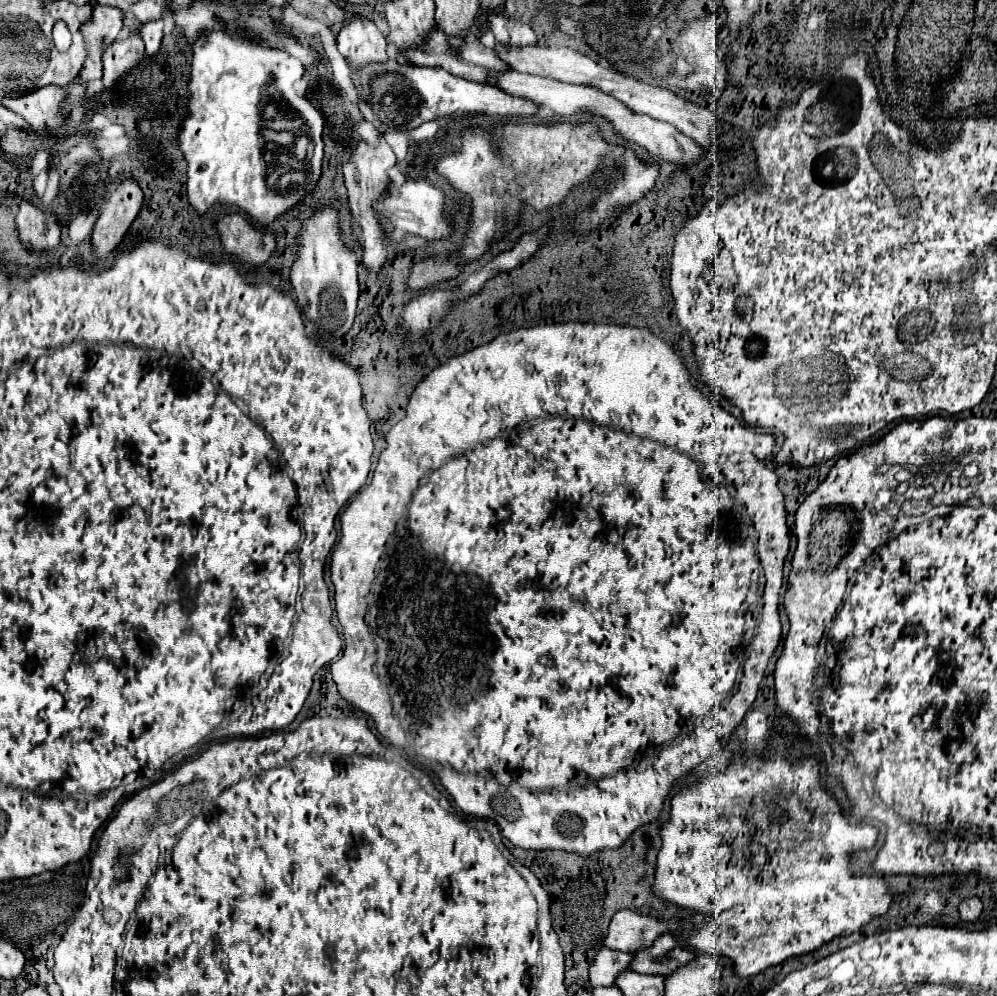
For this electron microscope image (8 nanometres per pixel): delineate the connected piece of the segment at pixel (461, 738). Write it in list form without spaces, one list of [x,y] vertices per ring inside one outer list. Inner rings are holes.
[[[567,322],[567,324],[545,324],[545,326],[533,326],[533,328],[519,328],[519,330],[517,330],[517,332],[511,332],[511,334],[499,334],[499,336],[497,336],[497,338],[493,338],[493,340],[491,340],[491,342],[487,342],[487,344],[481,344],[481,346],[477,346],[477,348],[473,348],[473,350],[469,350],[469,352],[465,352],[465,354],[459,354],[459,356],[455,356],[455,358],[451,358],[451,360],[449,360],[449,362],[447,362],[447,364],[441,364],[441,366],[439,366],[439,368],[435,368],[435,370],[433,370],[433,372],[429,372],[429,374],[427,374],[427,376],[425,376],[425,378],[423,378],[423,380],[421,380],[421,382],[419,382],[419,384],[417,384],[417,388],[415,388],[415,390],[413,390],[413,394],[411,394],[411,398],[409,398],[409,402],[407,402],[407,408],[405,408],[405,418],[403,418],[403,420],[399,420],[399,422],[397,422],[397,424],[395,424],[395,426],[393,426],[393,428],[391,428],[391,430],[389,430],[389,432],[387,432],[387,436],[385,436],[385,442],[387,442],[387,448],[385,448],[385,450],[383,450],[383,452],[381,452],[381,456],[379,456],[379,464],[377,464],[377,468],[375,468],[375,474],[373,474],[373,482],[371,482],[371,486],[367,486],[367,488],[363,488],[363,490],[361,490],[361,492],[359,492],[359,494],[357,494],[357,496],[355,496],[355,500],[353,500],[353,502],[351,502],[351,504],[349,504],[349,506],[347,506],[347,510],[345,510],[345,512],[343,512],[343,514],[341,514],[341,538],[339,538],[339,544],[337,544],[337,546],[335,546],[335,552],[333,552],[333,560],[331,560],[331,582],[333,582],[333,586],[335,586],[335,604],[337,604],[337,620],[339,620],[339,624],[341,624],[341,630],[343,630],[343,638],[345,638],[345,640],[343,640],[343,642],[345,642],[345,644],[343,644],[343,654],[341,654],[341,658],[339,658],[339,660],[337,660],[337,662],[333,662],[333,664],[331,664],[331,672],[333,672],[333,680],[335,680],[335,684],[337,684],[337,688],[339,688],[339,694],[341,694],[341,696],[343,696],[343,698],[345,698],[345,700],[347,700],[347,702],[349,702],[349,704],[353,704],[353,706],[355,706],[355,708],[359,708],[359,710],[363,710],[363,712],[365,712],[365,714],[369,714],[369,716],[371,716],[371,718],[373,718],[373,720],[375,720],[375,724],[377,724],[377,730],[379,730],[379,734],[381,734],[381,736],[383,736],[383,738],[385,738],[385,740],[387,740],[387,742],[388,742],[388,743],[389,743],[389,744],[391,744],[391,745],[393,745],[393,746],[398,746],[398,747],[399,747],[399,746],[401,746],[401,748],[403,748],[403,749],[404,749],[404,750],[405,750],[405,752],[406,752],[406,754],[407,754],[407,756],[408,756],[408,758],[409,758],[409,759],[410,759],[410,760],[411,760],[411,761],[412,761],[412,762],[414,762],[414,763],[415,763],[415,764],[416,764],[416,765],[417,765],[417,764],[420,764],[420,762],[418,762],[418,761],[420,761],[420,760],[418,760],[418,758],[417,758],[417,756],[423,756],[423,758],[427,758],[427,760],[435,760],[435,762],[437,762],[437,764],[439,764],[439,766],[440,766],[440,771],[438,771],[438,772],[436,772],[436,771],[435,771],[435,773],[436,773],[436,774],[437,774],[437,776],[438,776],[438,778],[439,778],[439,781],[440,781],[440,783],[441,783],[441,785],[442,785],[442,786],[443,786],[443,788],[445,788],[445,790],[447,790],[447,792],[449,792],[449,794],[451,794],[451,796],[453,796],[453,800],[455,800],[455,804],[457,804],[457,806],[459,806],[459,808],[461,808],[461,810],[463,810],[463,812],[465,812],[465,814],[475,814],[475,816],[479,816],[479,818],[487,818],[487,816],[489,816],[489,818],[493,818],[493,820],[495,820],[495,824],[497,824],[497,826],[499,826],[499,828],[501,828],[501,830],[503,830],[503,832],[505,832],[505,838],[507,838],[507,840],[509,840],[509,842],[511,842],[511,844],[515,844],[515,846],[519,846],[519,848],[523,848],[523,850],[565,850],[565,852],[577,852],[577,854],[579,854],[579,856],[591,856],[591,854],[593,854],[593,852],[599,852],[599,850],[607,850],[607,848],[619,848],[619,846],[623,846],[623,844],[625,844],[625,840],[627,840],[627,838],[629,838],[629,836],[631,836],[631,834],[633,834],[633,832],[635,832],[635,830],[637,830],[637,828],[639,828],[639,826],[643,826],[643,824],[649,824],[649,822],[655,822],[655,820],[657,820],[657,818],[659,818],[659,814],[661,814],[661,810],[663,810],[663,802],[665,802],[665,800],[667,800],[667,796],[669,796],[669,792],[671,792],[671,788],[673,788],[673,784],[675,784],[675,780],[679,780],[679,778],[685,778],[685,776],[687,776],[687,774],[691,774],[691,772],[693,772],[693,770],[695,770],[695,768],[697,768],[697,766],[699,766],[699,764],[703,764],[703,762],[705,762],[705,760],[709,760],[709,758],[711,758],[711,754],[713,754],[713,752],[715,752],[715,750],[721,750],[721,748],[725,748],[725,746],[727,746],[727,742],[729,742],[729,738],[731,738],[731,734],[733,734],[733,730],[735,730],[735,728],[737,728],[737,726],[739,726],[739,724],[741,724],[741,722],[743,722],[743,716],[745,716],[745,712],[747,712],[747,710],[749,710],[749,708],[751,708],[751,704],[753,704],[753,702],[755,702],[755,698],[757,698],[757,692],[759,692],[759,684],[761,684],[761,680],[763,680],[763,676],[765,676],[765,668],[767,668],[767,664],[769,664],[769,658],[771,658],[771,656],[773,656],[773,652],[775,652],[775,648],[777,648],[777,644],[779,644],[779,640],[781,640],[781,622],[779,622],[779,594],[781,594],[781,586],[783,586],[783,564],[785,564],[785,558],[787,558],[787,554],[789,554],[789,528],[787,528],[787,512],[785,512],[785,504],[783,504],[783,492],[781,492],[781,490],[779,490],[779,486],[777,486],[777,482],[779,482],[779,478],[777,478],[777,474],[775,474],[775,470],[773,470],[773,468],[769,468],[769,466],[767,466],[767,458],[769,458],[769,456],[773,456],[773,448],[775,448],[775,436],[773,436],[773,434],[757,434],[757,432],[753,432],[753,430],[749,430],[749,428],[745,428],[745,426],[743,426],[743,424],[741,424],[741,422],[739,422],[739,420],[737,420],[737,418],[735,418],[735,416],[733,416],[733,414],[729,414],[729,412],[727,412],[727,410],[725,410],[725,408],[721,408],[721,406],[719,406],[719,404],[715,404],[715,408],[713,408],[713,404],[711,404],[711,400],[709,400],[709,398],[707,398],[707,396],[705,396],[705,394],[703,394],[703,392],[701,392],[701,390],[699,390],[699,388],[697,388],[697,382],[695,382],[695,380],[693,380],[693,378],[691,378],[691,374],[689,374],[689,370],[687,370],[687,368],[685,368],[685,364],[683,364],[683,360],[681,360],[681,358],[679,358],[679,356],[677,356],[677,352],[675,352],[675,350],[673,350],[673,348],[671,348],[671,346],[669,346],[669,344],[667,344],[667,342],[665,342],[665,340],[661,340],[661,338],[659,338],[659,336],[655,336],[655,334],[653,334],[653,332],[651,332],[651,330],[647,330],[647,328],[631,328],[631,326],[617,326],[617,324],[583,324],[583,322]],[[740,511],[745,511],[745,516],[744,516],[744,517],[741,517],[741,515],[740,515],[740,514],[741,514],[741,513],[740,513]],[[743,662],[745,662],[745,666],[743,666],[743,676],[741,676],[741,682],[739,682],[739,686],[737,686],[737,688],[735,688],[735,678],[737,678],[737,672],[739,672],[739,670],[741,670],[741,664],[743,664]],[[695,718],[701,718],[701,720],[697,720],[697,724],[695,724],[695,730],[693,730],[693,734],[691,734],[691,736],[689,736],[689,738],[685,738],[685,740],[683,740],[683,742],[681,742],[681,744],[675,744],[675,746],[667,746],[667,748],[663,748],[663,746],[665,746],[665,744],[669,744],[669,742],[673,742],[673,740],[675,740],[675,738],[679,738],[679,736],[683,736],[683,734],[685,734],[685,732],[689,732],[689,730],[691,730],[691,728],[693,728],[693,720],[695,720]],[[409,740],[413,740],[413,744],[415,744],[415,746],[407,746],[407,743],[409,743]]]

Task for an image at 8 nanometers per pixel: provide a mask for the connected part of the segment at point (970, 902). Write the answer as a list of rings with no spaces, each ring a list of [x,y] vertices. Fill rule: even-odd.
[[[967,898],[959,906],[959,914],[963,922],[975,922],[981,916],[981,900],[979,898]]]

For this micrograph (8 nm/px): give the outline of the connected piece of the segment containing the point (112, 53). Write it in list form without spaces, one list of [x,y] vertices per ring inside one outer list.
[[[137,34],[125,36],[125,40],[115,40],[103,52],[103,86],[105,90],[115,90],[117,82],[131,74],[131,70],[139,68],[145,62],[143,40]]]

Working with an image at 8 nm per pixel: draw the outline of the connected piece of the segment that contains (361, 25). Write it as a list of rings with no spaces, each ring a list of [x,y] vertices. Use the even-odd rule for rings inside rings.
[[[359,16],[347,20],[347,26],[337,36],[337,48],[353,70],[363,68],[365,64],[381,64],[387,60],[385,36],[371,20]]]

